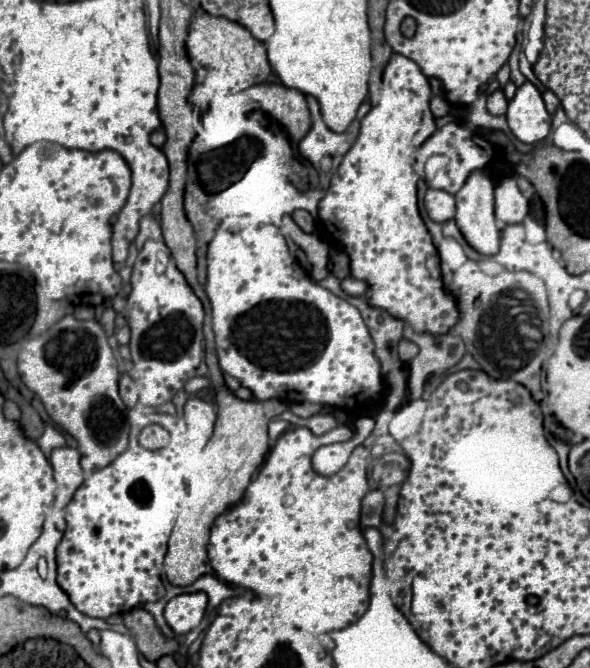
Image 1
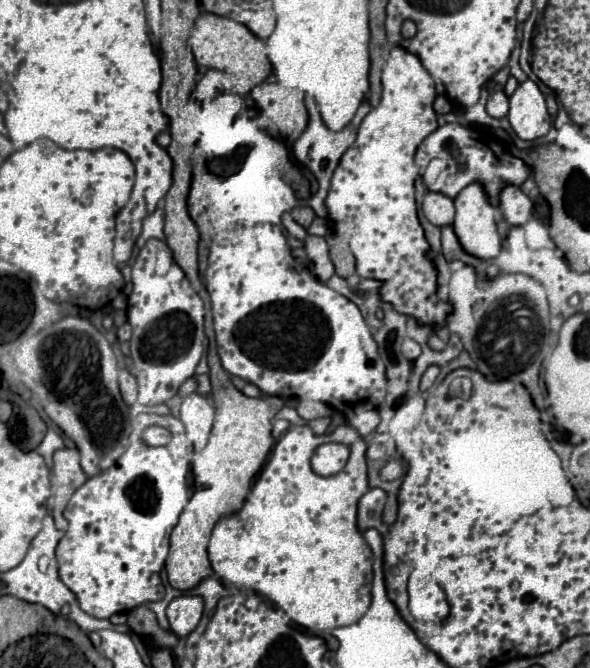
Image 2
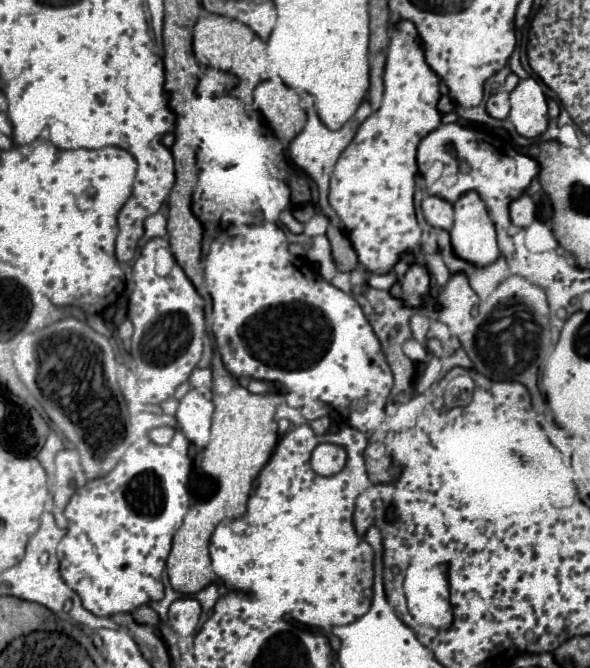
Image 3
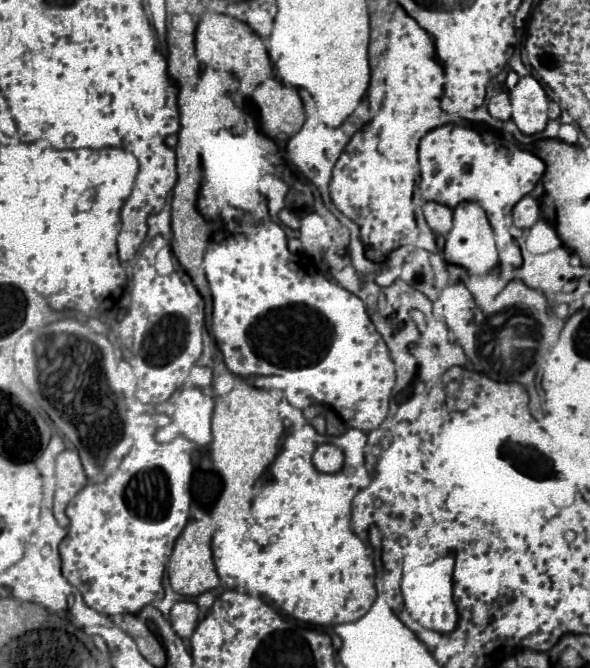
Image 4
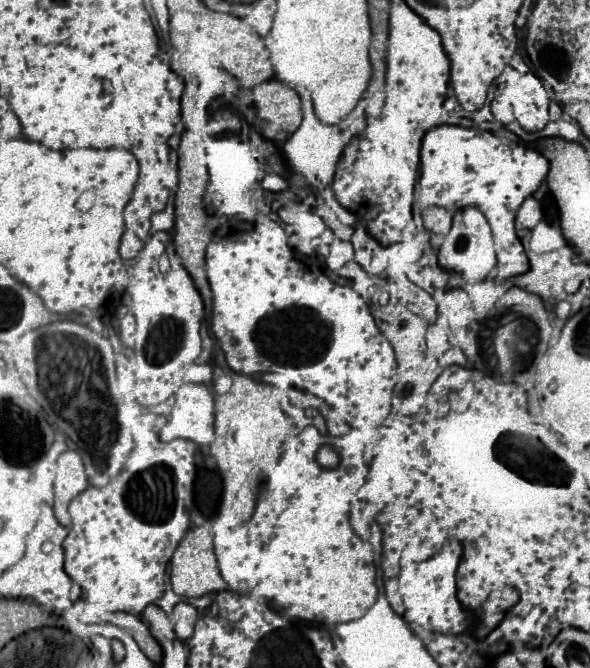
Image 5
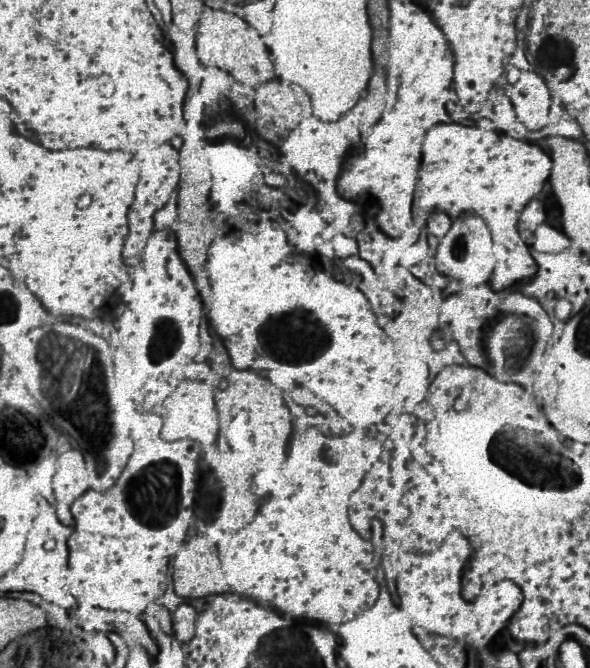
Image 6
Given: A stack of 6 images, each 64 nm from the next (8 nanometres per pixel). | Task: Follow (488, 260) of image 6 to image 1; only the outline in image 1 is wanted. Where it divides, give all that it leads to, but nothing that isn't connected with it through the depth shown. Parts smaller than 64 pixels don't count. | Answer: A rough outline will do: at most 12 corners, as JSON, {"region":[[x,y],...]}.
{"region":[[470,174],[456,200],[456,226],[480,254],[500,248],[494,178]]}

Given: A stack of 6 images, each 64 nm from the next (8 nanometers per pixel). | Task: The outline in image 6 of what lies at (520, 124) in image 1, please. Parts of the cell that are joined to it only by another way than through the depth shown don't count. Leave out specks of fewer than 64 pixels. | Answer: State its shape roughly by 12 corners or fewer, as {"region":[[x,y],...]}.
{"region":[[522,72],[510,100],[528,130],[548,124],[550,90]]}

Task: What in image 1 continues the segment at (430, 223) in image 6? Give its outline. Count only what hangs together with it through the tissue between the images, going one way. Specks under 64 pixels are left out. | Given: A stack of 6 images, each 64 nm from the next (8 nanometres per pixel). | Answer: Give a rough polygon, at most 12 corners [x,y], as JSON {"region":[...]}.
{"region":[[430,188],[424,198],[434,222],[454,218],[454,196]]}

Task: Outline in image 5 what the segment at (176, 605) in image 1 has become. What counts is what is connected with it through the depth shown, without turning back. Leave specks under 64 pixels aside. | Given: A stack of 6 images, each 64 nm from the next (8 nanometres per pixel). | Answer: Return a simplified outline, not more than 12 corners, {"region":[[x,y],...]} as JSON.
{"region":[[180,602],[170,614],[174,632],[182,640],[192,636],[198,610]]}

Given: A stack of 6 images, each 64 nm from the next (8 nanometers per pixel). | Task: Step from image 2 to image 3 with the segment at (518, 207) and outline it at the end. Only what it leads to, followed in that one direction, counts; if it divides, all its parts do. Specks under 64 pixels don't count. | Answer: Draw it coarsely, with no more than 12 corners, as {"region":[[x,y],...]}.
{"region":[[528,194],[510,204],[510,220],[526,228],[536,220],[536,204]]}

